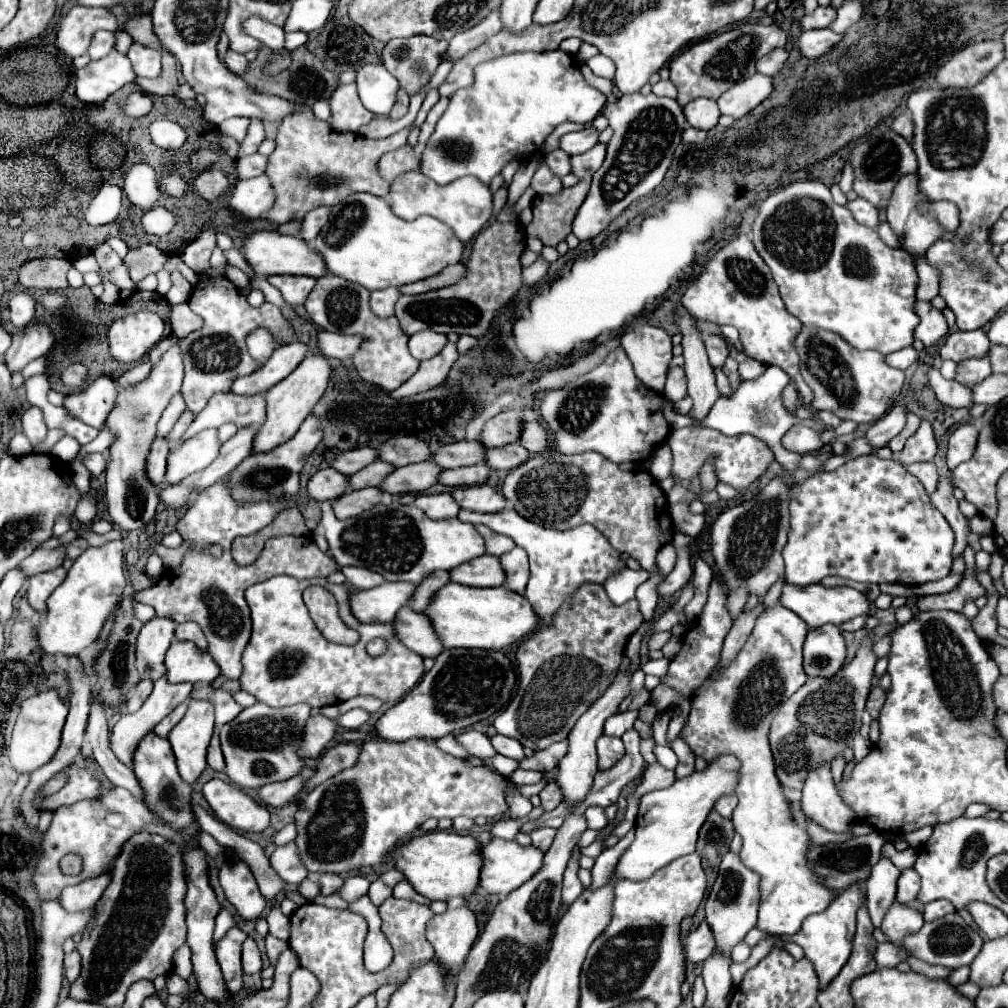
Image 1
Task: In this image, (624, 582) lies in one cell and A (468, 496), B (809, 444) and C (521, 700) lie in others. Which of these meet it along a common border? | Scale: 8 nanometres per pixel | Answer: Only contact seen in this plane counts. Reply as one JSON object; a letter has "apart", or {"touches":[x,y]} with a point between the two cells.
{"A":"apart","B":"apart","C":{"touches":[611,599]}}

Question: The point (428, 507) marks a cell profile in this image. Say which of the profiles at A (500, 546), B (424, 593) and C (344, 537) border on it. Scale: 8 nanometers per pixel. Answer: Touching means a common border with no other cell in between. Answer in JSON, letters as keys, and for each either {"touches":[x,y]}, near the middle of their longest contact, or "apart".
{"A":"apart","B":"apart","C":{"touches":[432,518]}}

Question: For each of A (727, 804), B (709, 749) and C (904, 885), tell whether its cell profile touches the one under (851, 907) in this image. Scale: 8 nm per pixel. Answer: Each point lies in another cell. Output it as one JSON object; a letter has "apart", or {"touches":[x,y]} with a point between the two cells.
{"A":"apart","B":{"touches":[809,915]},"C":"apart"}

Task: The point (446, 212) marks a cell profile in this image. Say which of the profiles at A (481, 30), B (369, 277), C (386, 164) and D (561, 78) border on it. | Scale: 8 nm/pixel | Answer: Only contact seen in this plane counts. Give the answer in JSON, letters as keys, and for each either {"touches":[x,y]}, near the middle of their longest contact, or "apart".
{"A":"apart","B":{"touches":[425,214]},"C":{"touches":[403,173]},"D":{"touches":[452,181]}}

